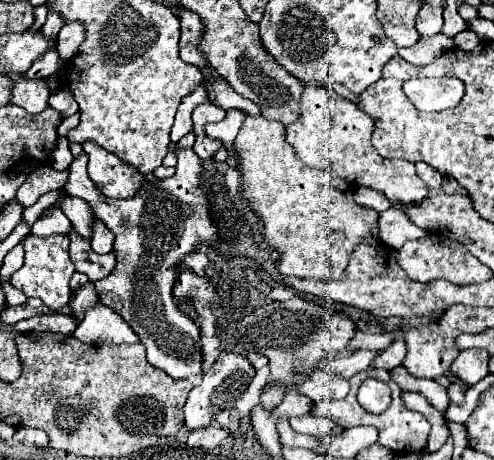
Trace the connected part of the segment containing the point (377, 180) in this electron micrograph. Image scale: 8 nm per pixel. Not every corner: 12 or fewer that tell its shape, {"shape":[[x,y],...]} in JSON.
{"shape":[[308,85],[286,127],[296,157],[394,205],[428,197],[410,161],[382,159],[374,119]]}

